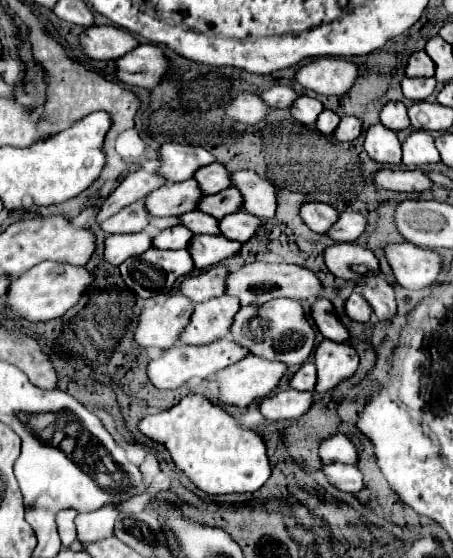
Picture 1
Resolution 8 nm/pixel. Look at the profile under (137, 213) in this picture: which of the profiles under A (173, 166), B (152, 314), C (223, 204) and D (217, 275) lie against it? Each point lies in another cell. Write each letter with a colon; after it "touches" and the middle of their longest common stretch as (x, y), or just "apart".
A: apart
B: apart
C: apart
D: apart

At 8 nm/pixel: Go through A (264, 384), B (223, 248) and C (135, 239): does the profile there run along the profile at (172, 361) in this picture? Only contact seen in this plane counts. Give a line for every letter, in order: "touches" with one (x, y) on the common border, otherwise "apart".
A: touches (235, 362)
B: apart
C: apart

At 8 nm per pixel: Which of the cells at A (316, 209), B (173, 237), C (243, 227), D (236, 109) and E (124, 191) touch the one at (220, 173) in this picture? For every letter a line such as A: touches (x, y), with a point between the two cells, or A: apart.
A: apart
B: apart
C: apart
D: apart
E: apart

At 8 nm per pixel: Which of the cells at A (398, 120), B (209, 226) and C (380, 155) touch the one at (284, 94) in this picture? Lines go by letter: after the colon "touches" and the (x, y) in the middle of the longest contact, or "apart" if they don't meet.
A: apart
B: apart
C: apart

